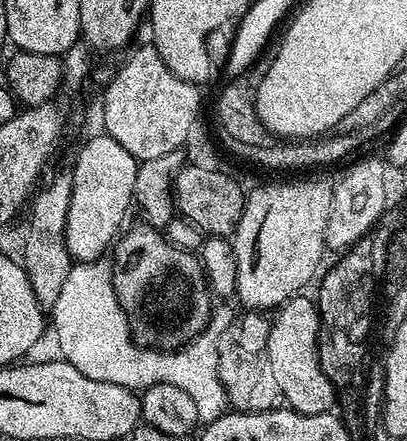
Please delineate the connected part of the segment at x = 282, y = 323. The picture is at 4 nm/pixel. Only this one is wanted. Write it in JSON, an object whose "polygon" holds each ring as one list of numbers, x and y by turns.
{"polygon":[[303,293,294,296,281,307,277,308,270,324,268,333,268,361,272,361,272,374,276,376,276,385,280,385,280,393,285,406,292,411,299,411,305,415,325,415,333,412,336,407,336,396,332,381,320,369,318,360,318,305,313,298,309,299,309,294]]}

